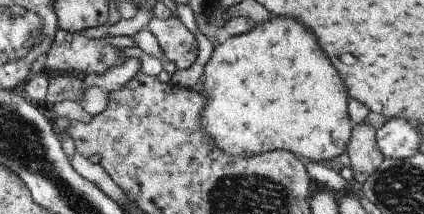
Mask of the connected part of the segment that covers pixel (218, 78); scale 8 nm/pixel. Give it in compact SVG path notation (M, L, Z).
M271 17L265 23L259 23L246 33L232 36L221 43L216 44L211 59L205 67L205 72L201 78L207 92L208 103L205 110L202 112L202 127L204 131L215 141L222 151L229 152L229 155L235 157L251 157L251 155L261 155L261 153L274 150L286 150L292 152L293 155L301 155L305 159L316 163L323 163L327 160L342 155L346 151L350 138L352 137L353 123L348 113L349 96L347 87L343 85L343 79L339 77L337 69L331 65L329 57L323 55L315 35L299 21L291 19L291 17Z

